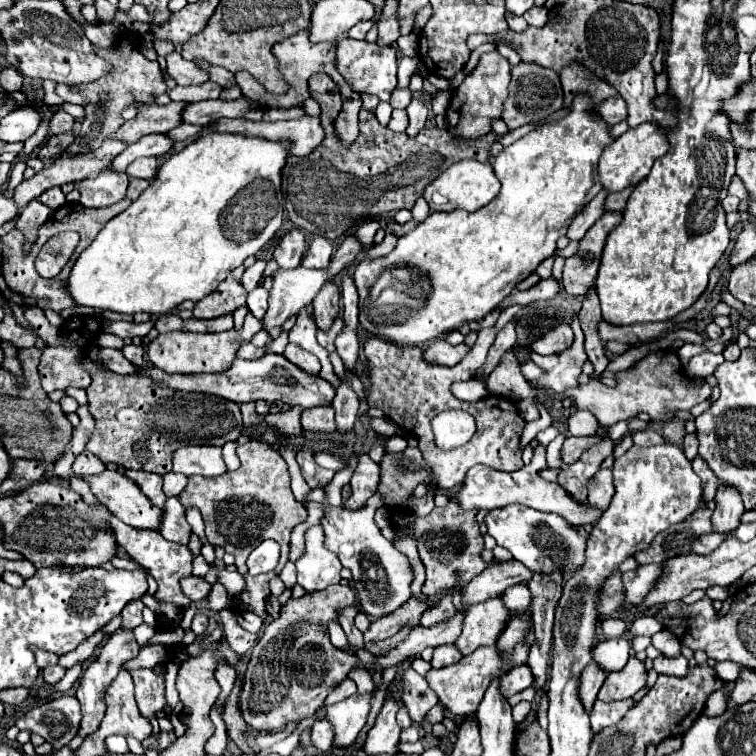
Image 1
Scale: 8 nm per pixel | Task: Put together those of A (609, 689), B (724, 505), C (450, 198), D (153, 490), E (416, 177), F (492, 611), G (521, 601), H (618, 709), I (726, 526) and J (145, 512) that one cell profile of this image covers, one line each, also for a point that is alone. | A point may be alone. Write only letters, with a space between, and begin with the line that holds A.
A
B I
C
D
E
F
G
H
J

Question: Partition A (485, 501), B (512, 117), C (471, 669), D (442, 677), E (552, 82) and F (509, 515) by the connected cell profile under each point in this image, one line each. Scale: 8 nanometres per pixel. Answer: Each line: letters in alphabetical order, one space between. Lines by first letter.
A
B E
C D
F

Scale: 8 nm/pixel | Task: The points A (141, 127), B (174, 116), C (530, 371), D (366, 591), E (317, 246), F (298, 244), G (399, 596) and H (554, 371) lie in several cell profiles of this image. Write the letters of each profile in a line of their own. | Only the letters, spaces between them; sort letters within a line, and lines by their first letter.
A B
C
D G
E
F
H

